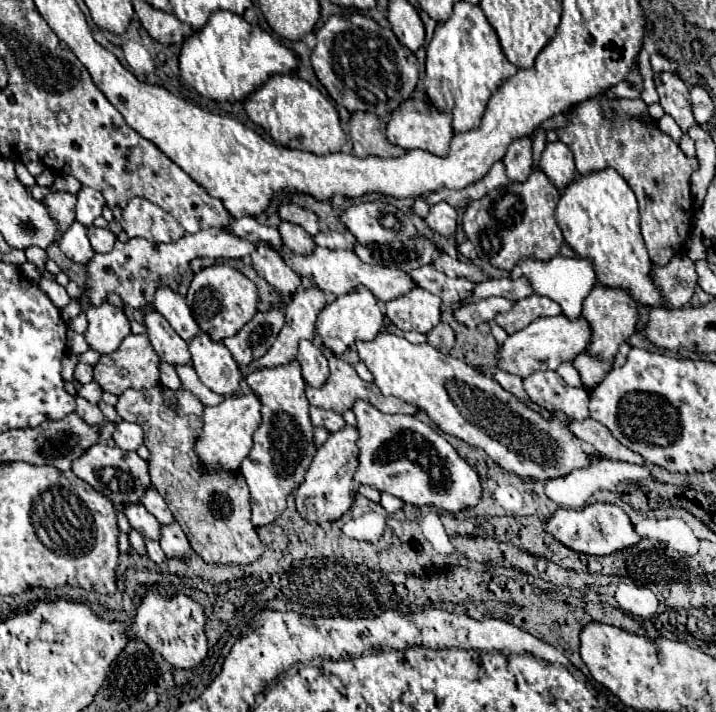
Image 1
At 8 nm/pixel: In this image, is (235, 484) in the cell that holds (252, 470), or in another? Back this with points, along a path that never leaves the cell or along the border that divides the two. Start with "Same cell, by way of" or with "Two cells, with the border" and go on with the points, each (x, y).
Two cells, with the border (239, 470), (243, 473), (243, 476), (245, 476), (245, 480), (249, 485), (252, 510), (251, 520), (253, 526), (257, 529)

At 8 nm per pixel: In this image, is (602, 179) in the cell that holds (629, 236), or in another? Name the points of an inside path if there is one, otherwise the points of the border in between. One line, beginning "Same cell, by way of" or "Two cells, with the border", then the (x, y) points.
Same cell, by way of (602, 195)

